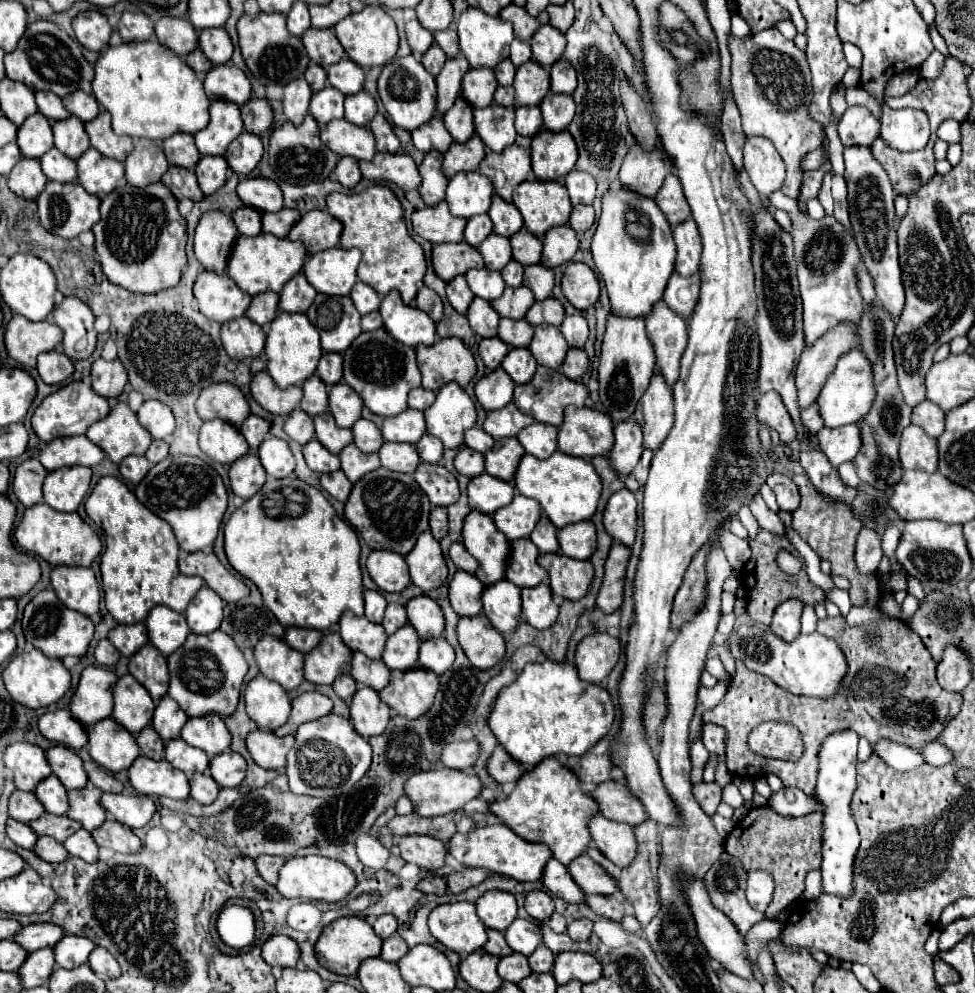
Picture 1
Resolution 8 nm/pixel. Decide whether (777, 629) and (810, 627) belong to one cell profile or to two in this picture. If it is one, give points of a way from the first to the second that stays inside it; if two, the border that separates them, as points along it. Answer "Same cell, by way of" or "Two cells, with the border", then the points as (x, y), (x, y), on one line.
Two cells, with the border (801, 633), (801, 616), (805, 604)

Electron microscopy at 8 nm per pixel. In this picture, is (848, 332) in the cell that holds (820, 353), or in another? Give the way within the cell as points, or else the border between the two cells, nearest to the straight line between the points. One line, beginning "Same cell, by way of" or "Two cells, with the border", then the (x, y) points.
Same cell, by way of (834, 343)

